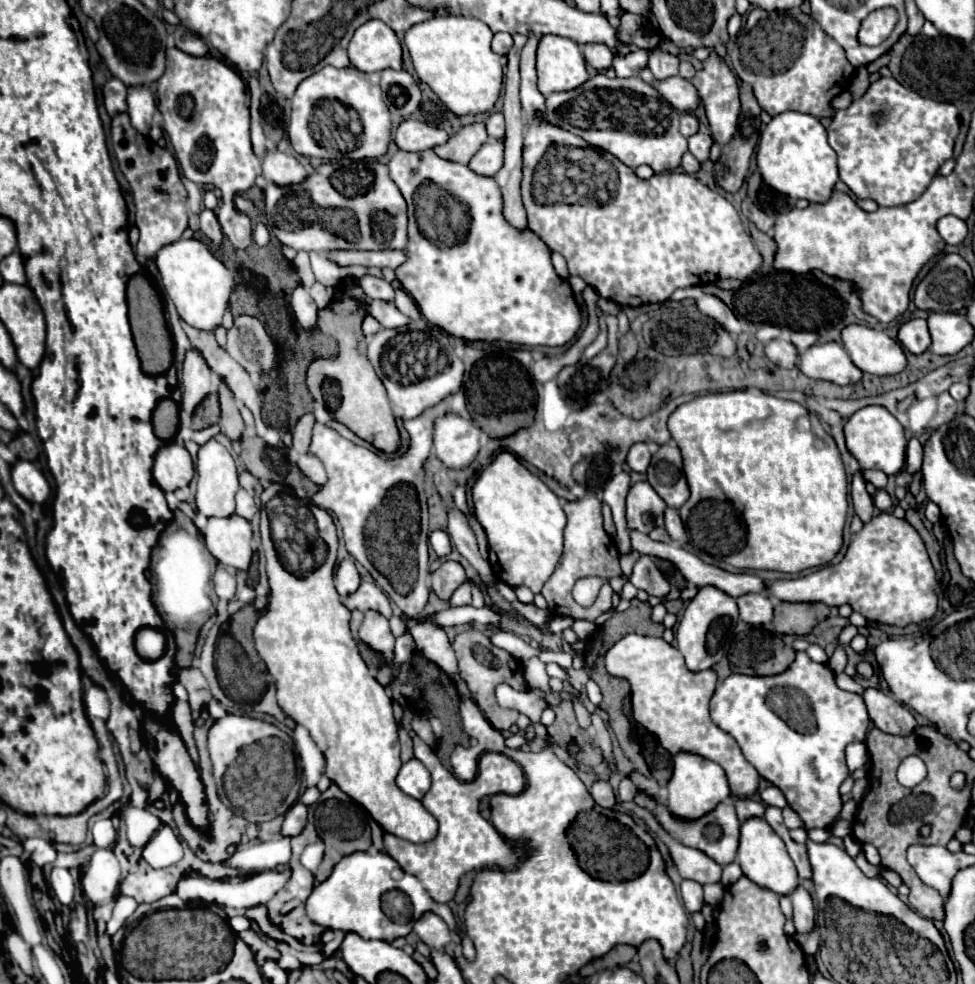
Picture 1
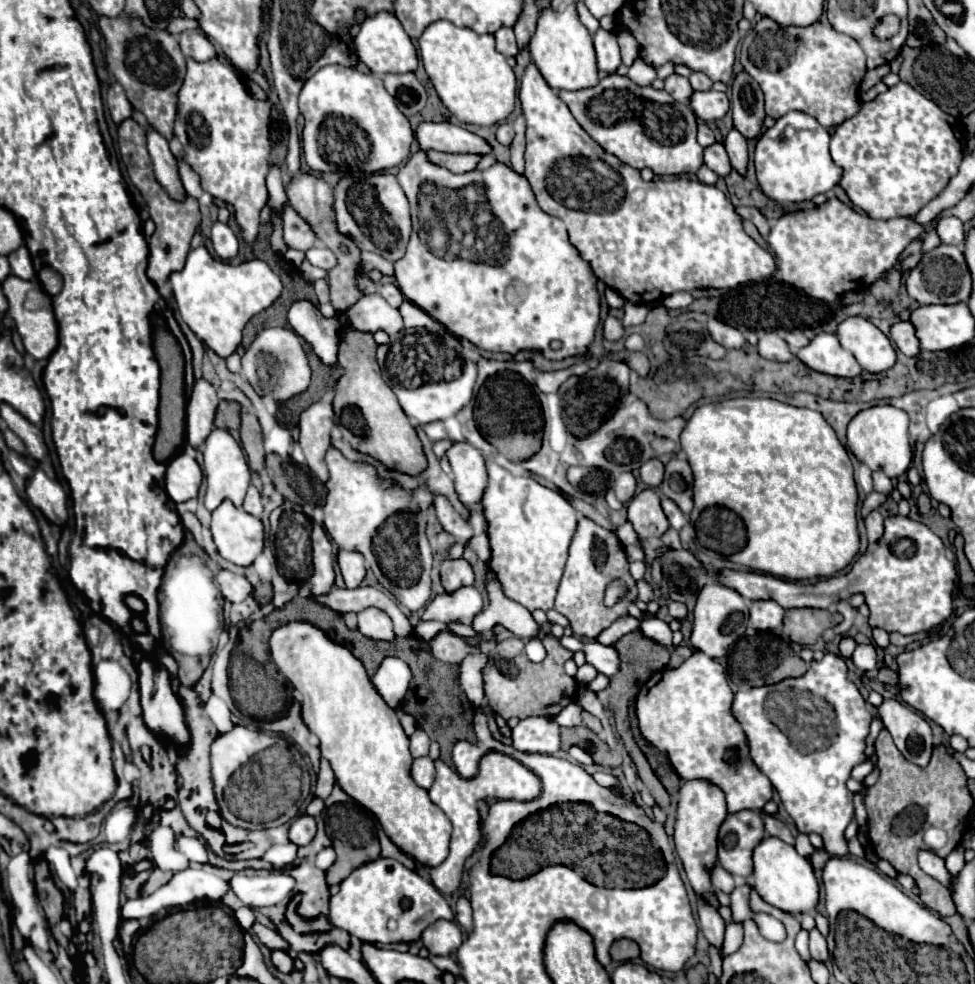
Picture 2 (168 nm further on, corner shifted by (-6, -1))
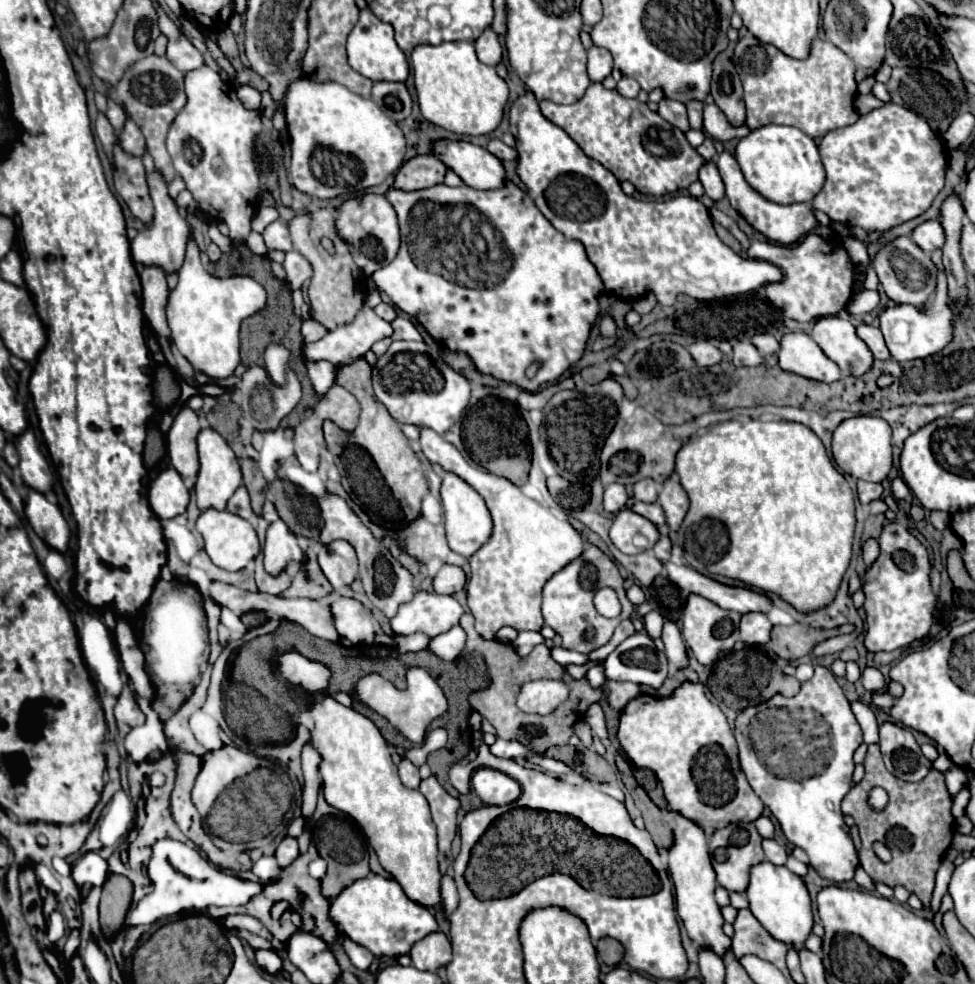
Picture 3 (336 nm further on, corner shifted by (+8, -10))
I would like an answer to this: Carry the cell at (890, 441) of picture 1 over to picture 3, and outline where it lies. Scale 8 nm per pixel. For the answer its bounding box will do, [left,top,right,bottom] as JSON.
[832,415,892,483]

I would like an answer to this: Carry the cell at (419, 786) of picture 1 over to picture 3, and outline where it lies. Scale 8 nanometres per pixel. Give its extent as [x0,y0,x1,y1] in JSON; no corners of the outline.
[398,759,420,789]

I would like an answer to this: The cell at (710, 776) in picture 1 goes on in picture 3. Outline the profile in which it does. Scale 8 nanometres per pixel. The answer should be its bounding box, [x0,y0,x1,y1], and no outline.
[668,813,730,955]

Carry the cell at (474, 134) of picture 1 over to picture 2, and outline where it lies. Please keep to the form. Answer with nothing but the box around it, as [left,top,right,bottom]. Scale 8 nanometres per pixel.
[426,150,480,174]

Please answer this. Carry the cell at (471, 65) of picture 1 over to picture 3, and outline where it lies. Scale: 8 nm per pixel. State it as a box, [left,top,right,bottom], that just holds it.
[410,41,508,135]

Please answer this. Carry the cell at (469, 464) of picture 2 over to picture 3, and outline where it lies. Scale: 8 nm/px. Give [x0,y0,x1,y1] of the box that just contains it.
[440,473,492,557]

